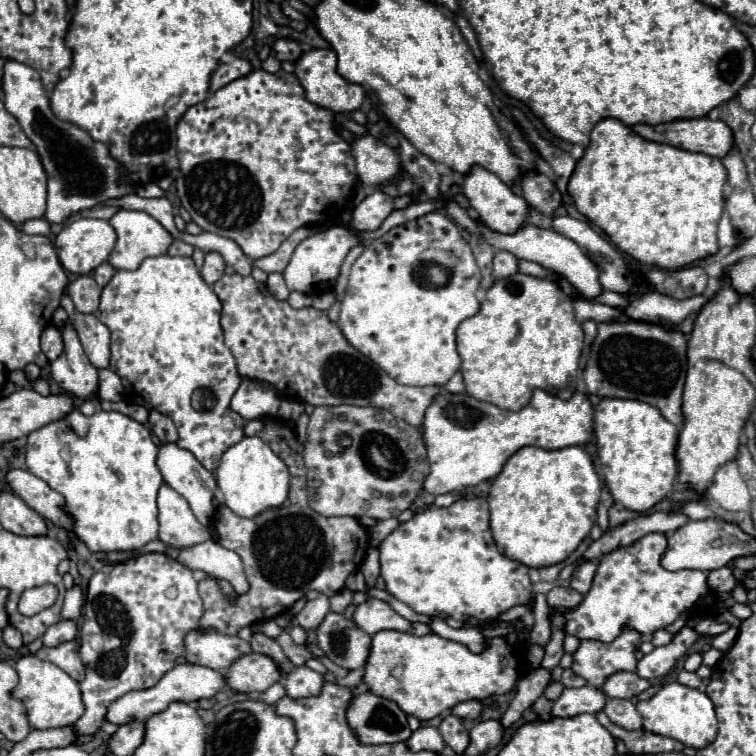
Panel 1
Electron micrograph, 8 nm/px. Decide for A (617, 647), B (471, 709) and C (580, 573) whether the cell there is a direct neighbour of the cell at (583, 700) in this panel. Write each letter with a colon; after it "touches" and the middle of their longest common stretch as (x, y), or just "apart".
A: touches (593, 686)
B: apart
C: apart

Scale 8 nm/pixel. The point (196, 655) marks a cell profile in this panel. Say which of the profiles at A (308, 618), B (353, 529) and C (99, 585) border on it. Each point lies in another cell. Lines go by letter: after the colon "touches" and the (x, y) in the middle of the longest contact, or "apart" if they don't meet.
A: apart
B: touches (217, 632)
C: touches (184, 641)

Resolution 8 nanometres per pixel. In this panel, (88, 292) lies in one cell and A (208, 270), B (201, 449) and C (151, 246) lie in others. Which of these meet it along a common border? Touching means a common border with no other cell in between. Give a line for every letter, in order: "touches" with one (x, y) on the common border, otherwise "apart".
A: apart
B: touches (99, 300)
C: apart

